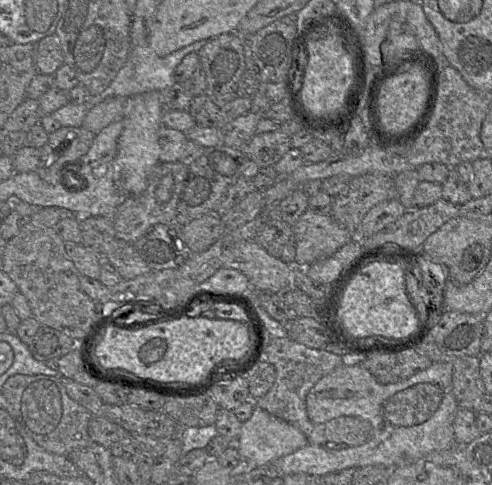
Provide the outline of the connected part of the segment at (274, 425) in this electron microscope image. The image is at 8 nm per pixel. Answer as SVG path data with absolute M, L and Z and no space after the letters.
M257 406L254 407L250 419L242 423L240 436L236 440L241 459L249 461L253 466L270 466L275 460L307 444L308 439L301 430Z

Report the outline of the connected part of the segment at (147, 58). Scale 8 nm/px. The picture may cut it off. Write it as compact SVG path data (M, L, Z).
M207 41L195 42L165 57L159 57L149 46L133 46L128 60L119 70L113 81L102 93L93 96L93 104L111 97L131 97L149 91L161 92L166 88L170 88L175 83L174 72L182 59L189 53L198 53Z

